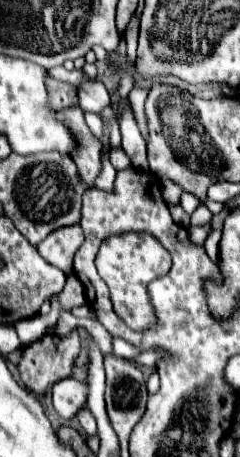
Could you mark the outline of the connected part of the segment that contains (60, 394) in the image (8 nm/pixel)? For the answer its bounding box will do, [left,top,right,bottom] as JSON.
[52,377,86,419]

